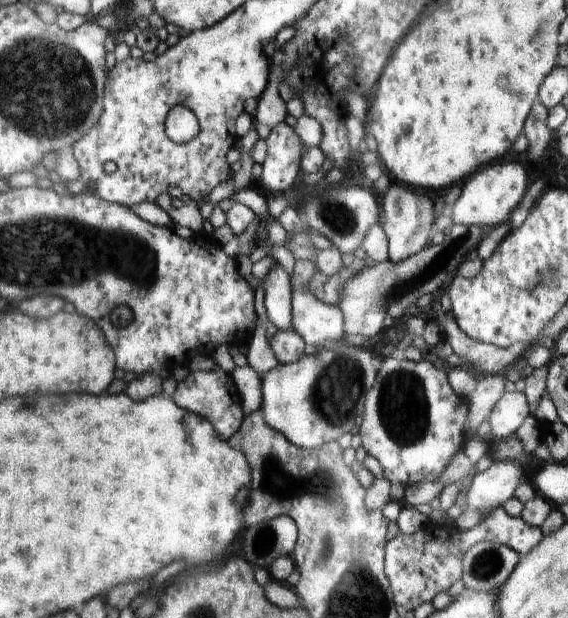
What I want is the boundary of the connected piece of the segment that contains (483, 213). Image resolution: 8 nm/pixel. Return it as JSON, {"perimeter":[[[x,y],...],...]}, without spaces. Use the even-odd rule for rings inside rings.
{"perimeter":[[[492,162],[486,164],[483,168],[476,170],[462,183],[461,194],[456,202],[448,207],[448,215],[454,224],[494,226],[501,225],[508,221],[510,212],[517,208],[526,193],[530,179],[526,178],[526,168],[520,164],[512,164],[512,162]]]}

